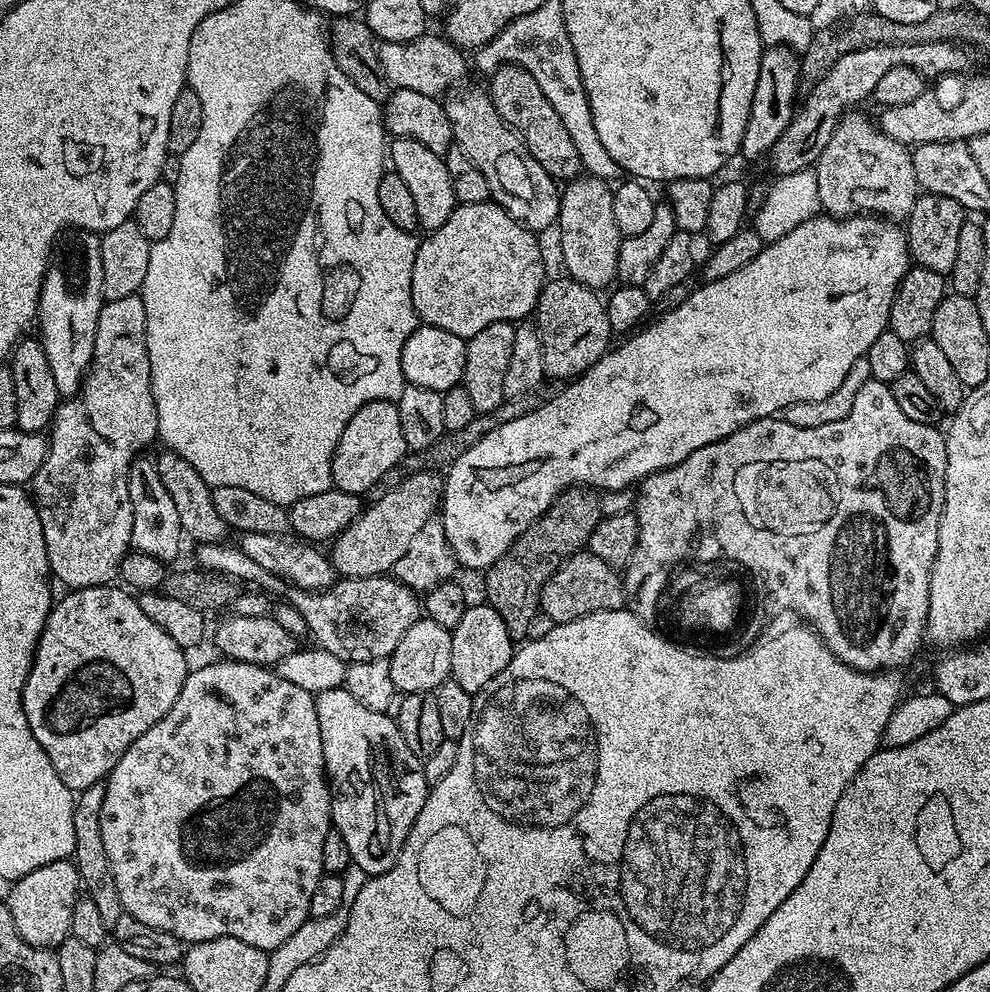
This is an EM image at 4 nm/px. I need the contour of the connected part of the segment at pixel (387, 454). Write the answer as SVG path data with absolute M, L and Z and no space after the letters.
M375 400L362 406L354 418L346 422L346 430L342 430L342 438L338 438L336 452L332 455L332 483L343 492L365 494L405 456L402 418L398 418L395 403Z

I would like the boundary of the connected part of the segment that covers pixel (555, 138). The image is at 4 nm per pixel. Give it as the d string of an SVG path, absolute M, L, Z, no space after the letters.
M501 64L495 72L491 73L489 84L486 84L486 91L492 97L494 106L498 114L512 127L520 136L530 154L540 163L553 178L560 176L572 178L578 172L578 150L574 150L574 138L566 130L566 125L562 123L562 118L558 118L558 113L554 111L554 106L542 94L542 86L526 70L517 64Z

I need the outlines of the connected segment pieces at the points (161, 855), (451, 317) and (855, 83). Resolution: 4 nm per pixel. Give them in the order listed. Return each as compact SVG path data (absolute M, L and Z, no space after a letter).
M227 658L217 661L217 664L204 664L201 668L193 667L186 682L182 682L178 698L174 698L174 706L170 706L162 719L154 722L154 726L150 726L150 730L146 730L146 734L142 734L122 758L118 758L118 766L114 766L104 784L102 842L106 846L114 886L118 886L118 898L122 898L125 913L138 918L138 922L166 930L188 944L229 936L270 953L310 919L314 889L326 874L322 866L322 845L326 842L326 834L333 831L332 794L324 771L316 696L302 690L302 686L294 686L294 682L286 682L286 678L263 664L247 664Z
M495 202L486 204L457 204L456 209L446 218L446 222L440 228L433 228L427 233L425 240L419 241L416 257L414 258L414 274L412 275L412 305L417 317L425 325L441 327L451 334L462 337L470 337L478 334L478 330L486 330L486 326L494 326L494 322L520 322L531 317L536 311L536 304L540 300L540 289L546 283L544 276L544 256L540 253L540 244L537 233L531 232L529 228L523 228L519 222Z
M922 42L922 46L878 46L854 50L854 54L838 58L838 62L830 66L826 78L819 80L803 97L802 106L797 107L790 126L782 130L782 138L778 138L778 142L774 142L774 146L768 151L766 163L773 168L776 176L794 174L803 168L813 167L822 150L826 150L826 142L830 142L840 117L860 106L867 96L869 99L875 93L886 70L905 64L918 70L925 78L939 78L952 73L963 73L968 68L967 55L969 53L959 43Z

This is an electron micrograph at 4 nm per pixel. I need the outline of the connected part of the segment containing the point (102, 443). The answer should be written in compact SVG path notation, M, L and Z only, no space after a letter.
M137 294L126 298L105 300L98 314L98 330L94 338L94 354L92 363L80 386L80 391L75 396L69 396L56 407L56 416L52 419L50 433L47 437L48 453L34 478L30 482L30 495L32 502L38 510L38 518L42 522L42 538L46 538L46 558L48 571L65 584L65 589L78 588L103 588L111 585L120 575L122 558L132 548L132 527L134 526L134 510L130 506L130 490L128 489L128 475L130 466L141 455L140 452L153 439L158 436L158 410L154 406L152 393L152 375L150 374L150 354L146 346L146 306L143 295Z

